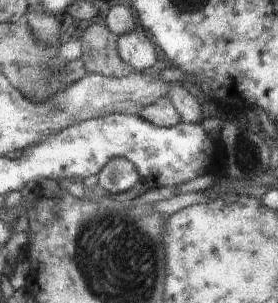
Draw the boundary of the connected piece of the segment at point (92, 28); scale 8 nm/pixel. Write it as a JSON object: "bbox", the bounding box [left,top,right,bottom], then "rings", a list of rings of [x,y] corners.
{"bbox":[78,16,133,78],"rings":[[[101,16],[93,20],[78,40],[82,47],[80,59],[87,73],[123,78],[133,72],[119,54],[118,36],[111,32]]]}

